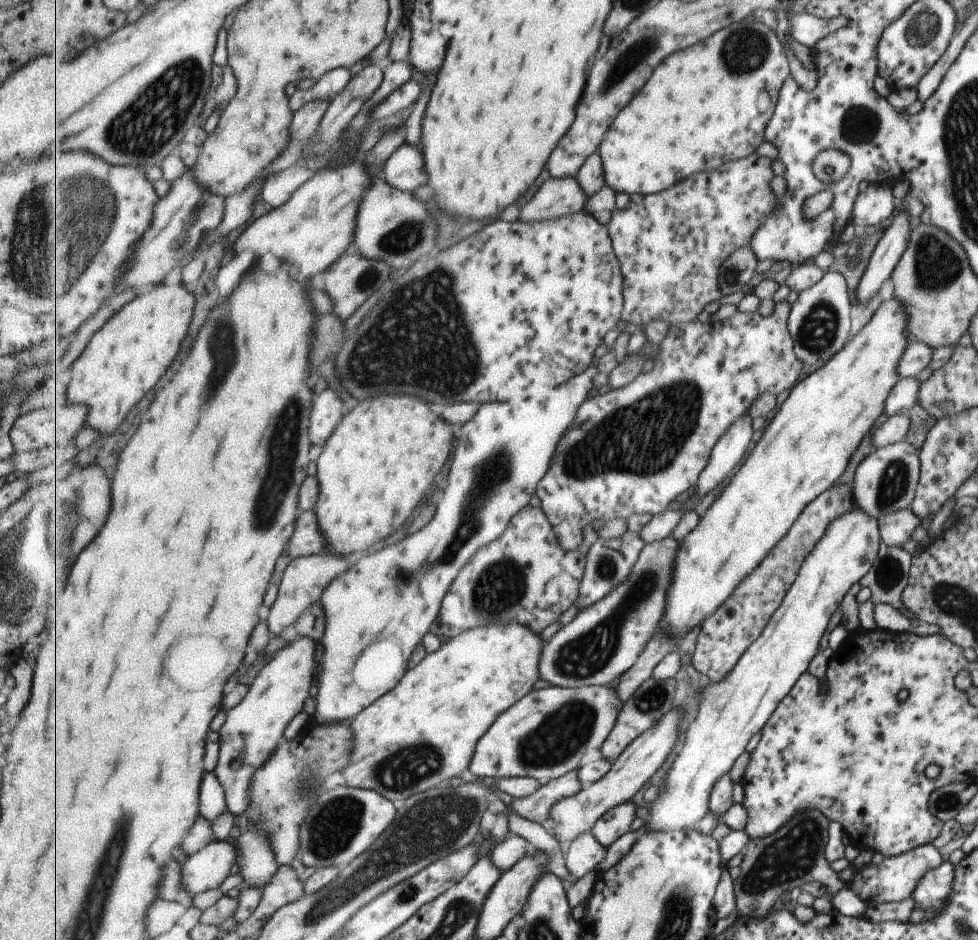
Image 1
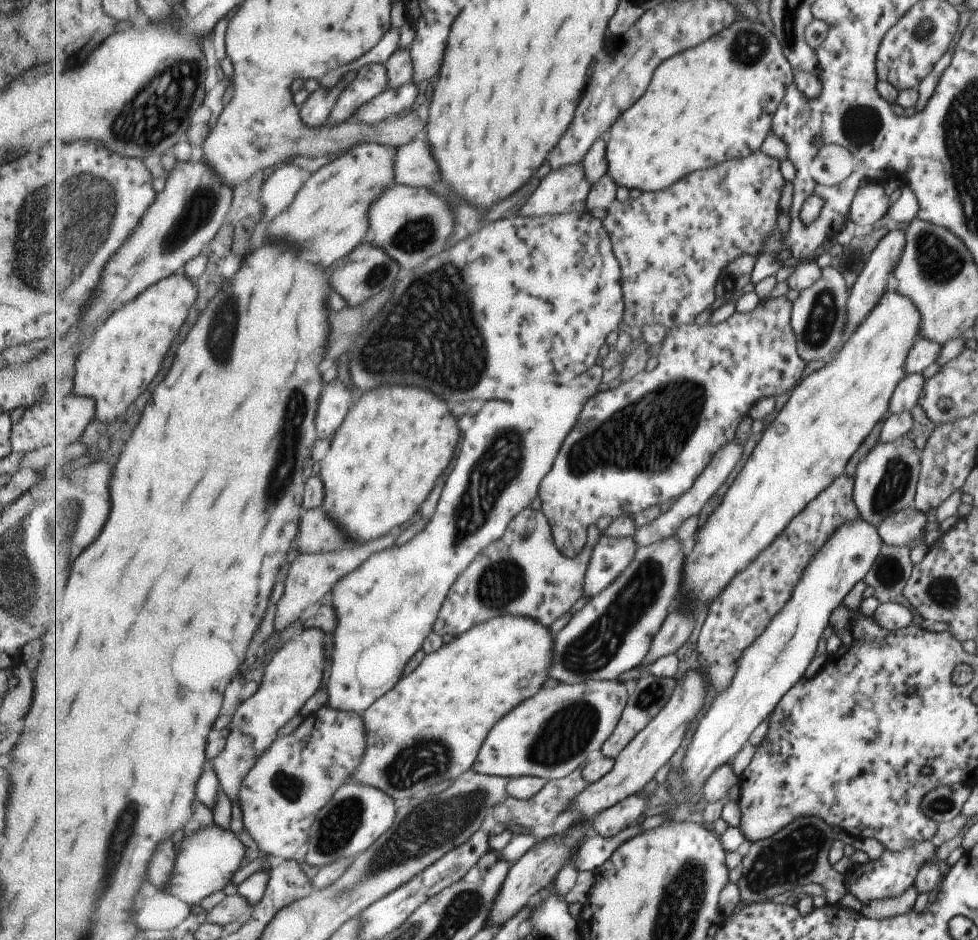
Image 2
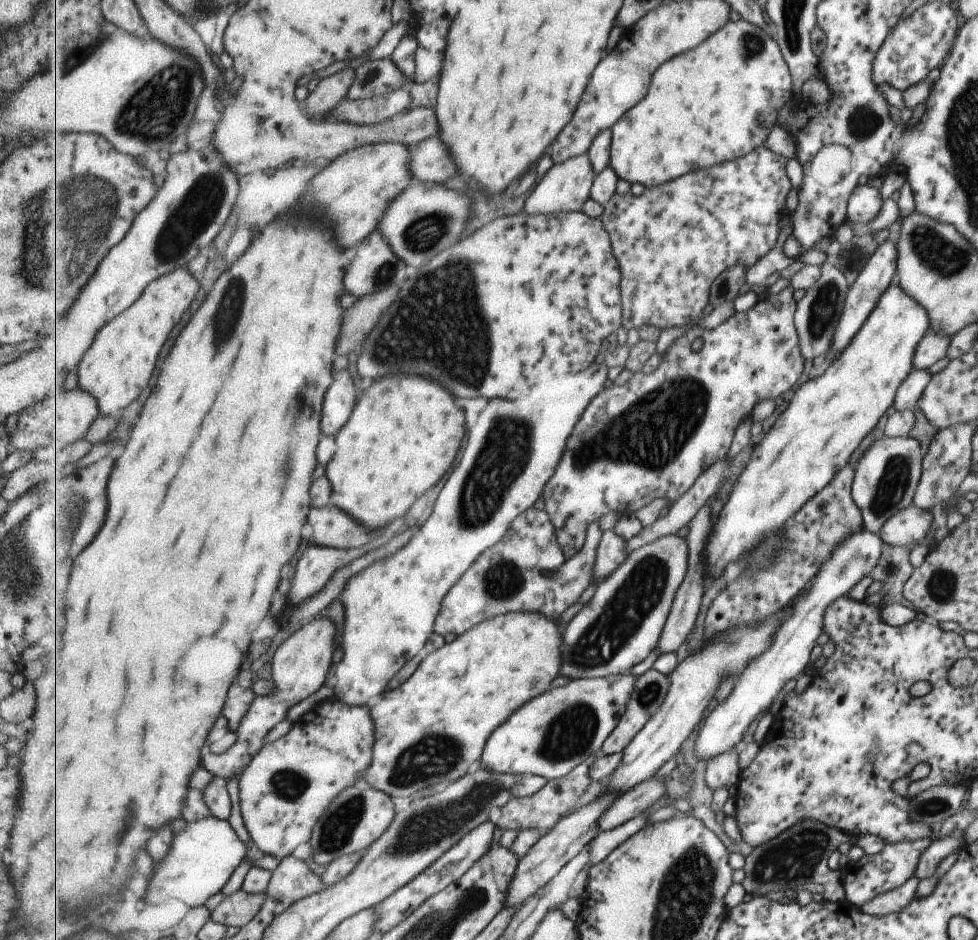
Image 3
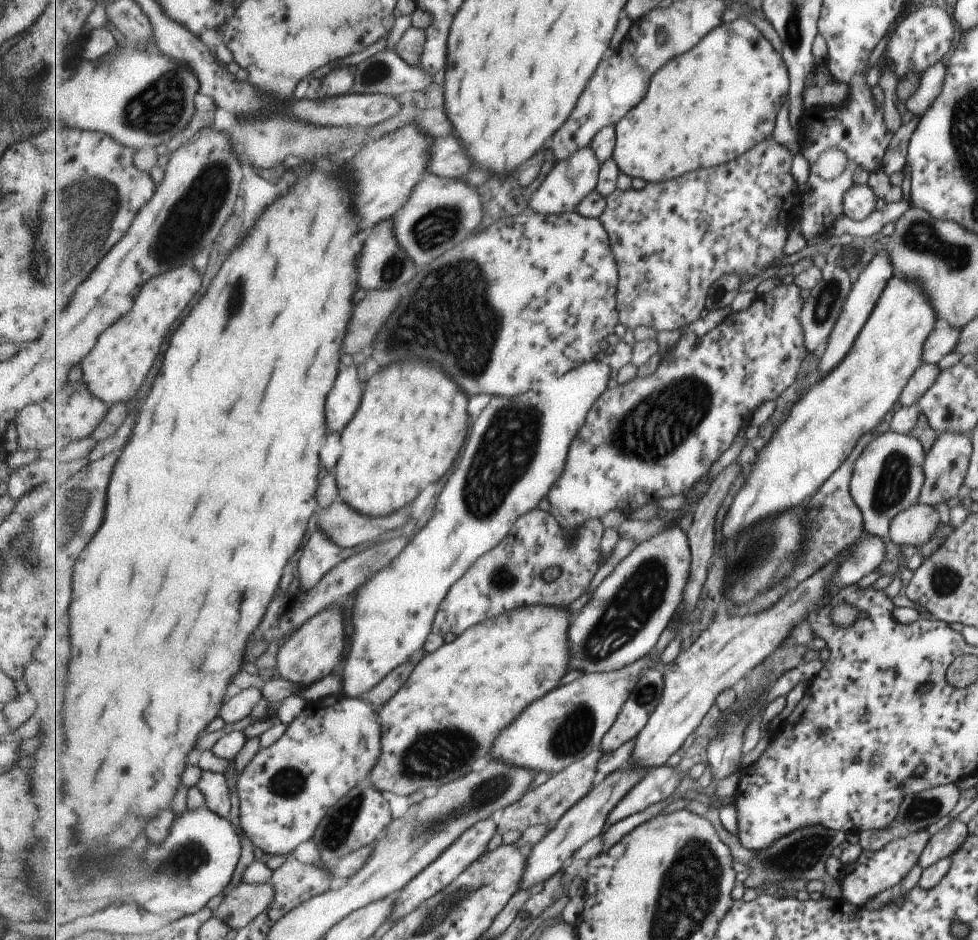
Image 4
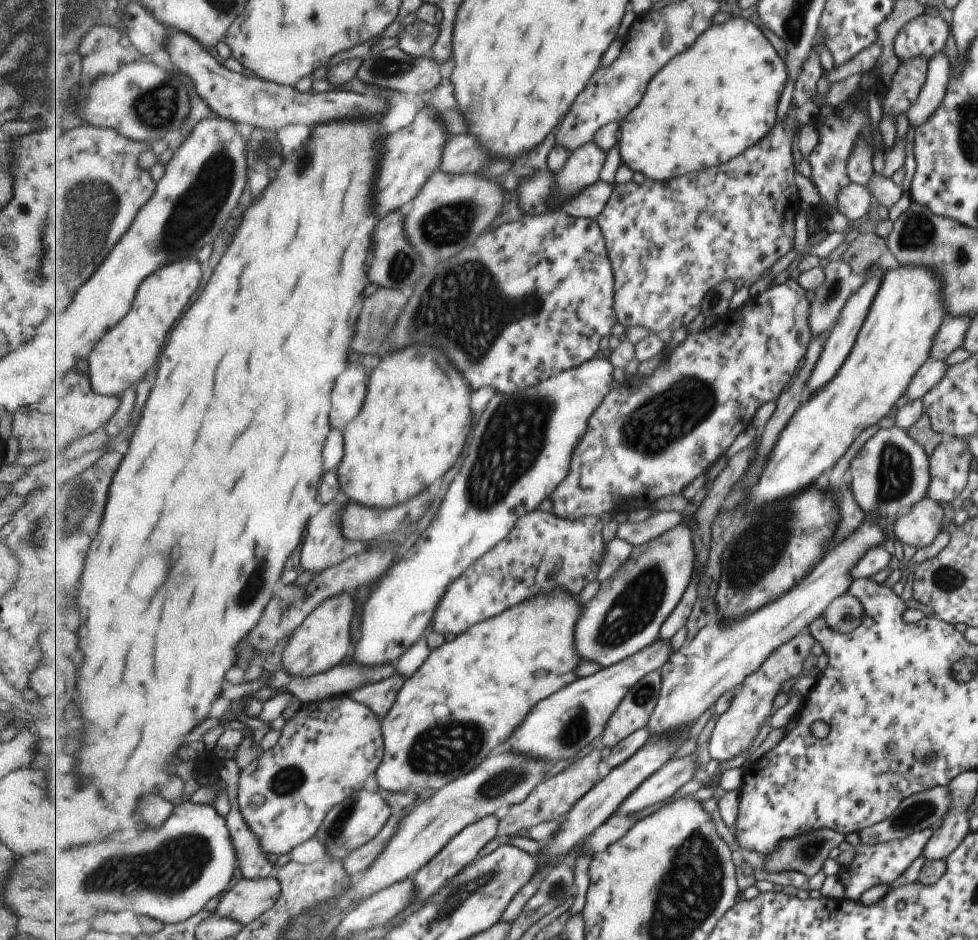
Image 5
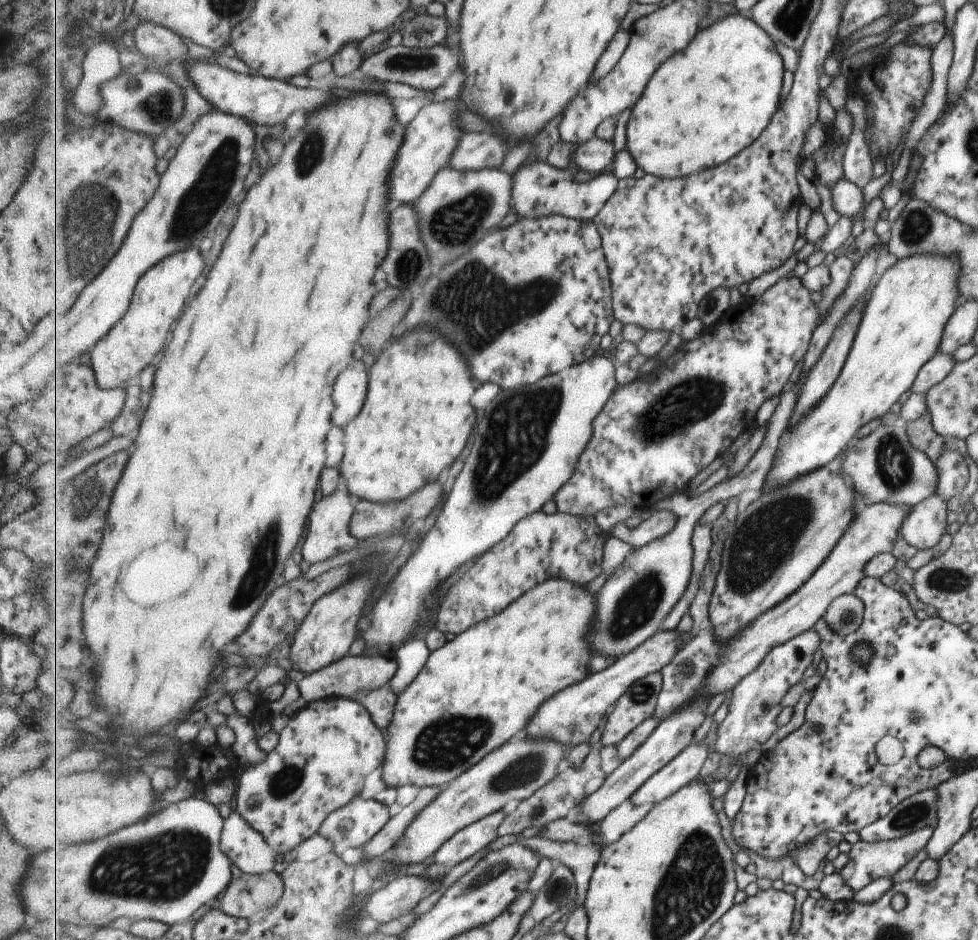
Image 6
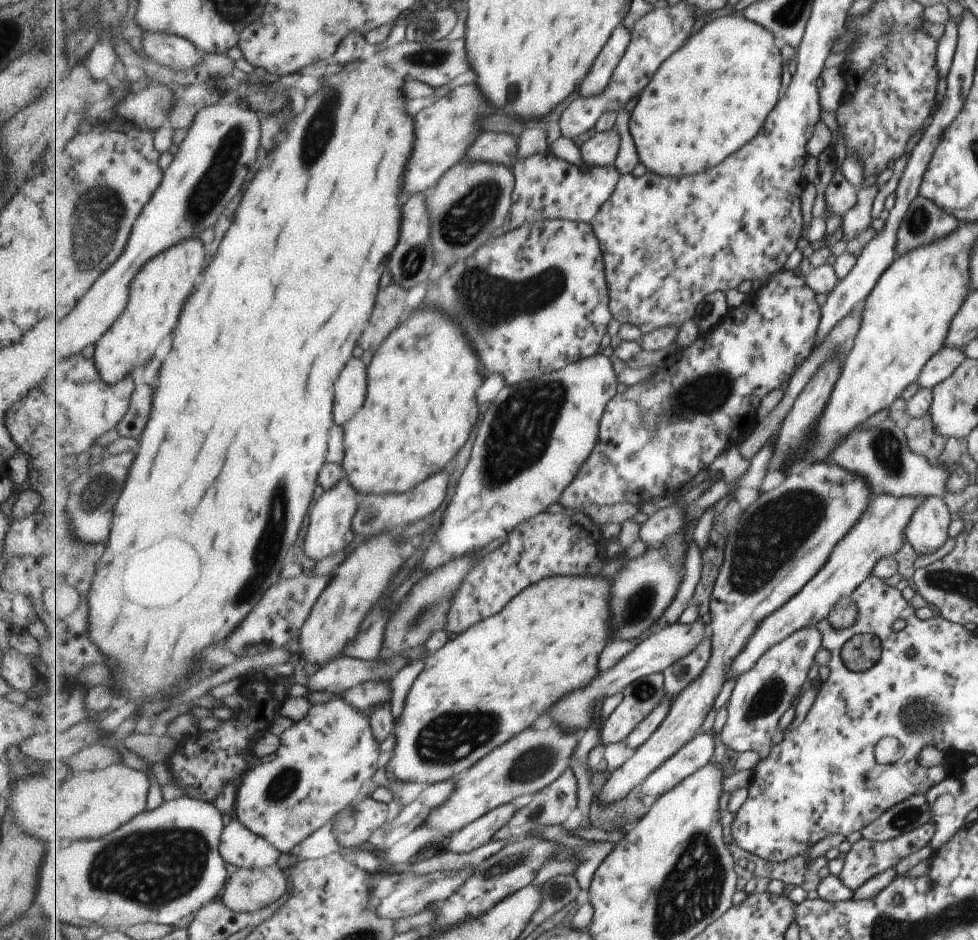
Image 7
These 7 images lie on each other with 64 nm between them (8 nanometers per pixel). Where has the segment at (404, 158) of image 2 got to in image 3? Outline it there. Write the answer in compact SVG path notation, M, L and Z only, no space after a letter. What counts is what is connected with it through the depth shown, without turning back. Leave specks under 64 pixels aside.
M435 138L413 145L411 150L411 176L421 182L445 182L457 174L457 168L443 142Z

